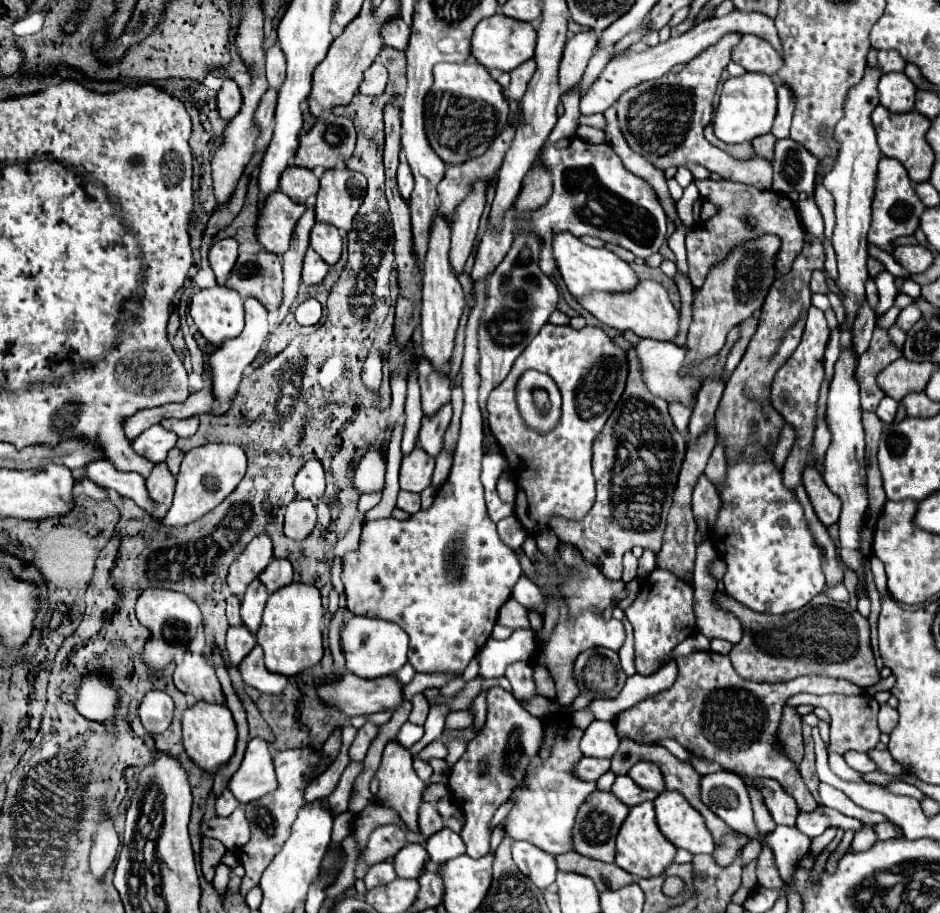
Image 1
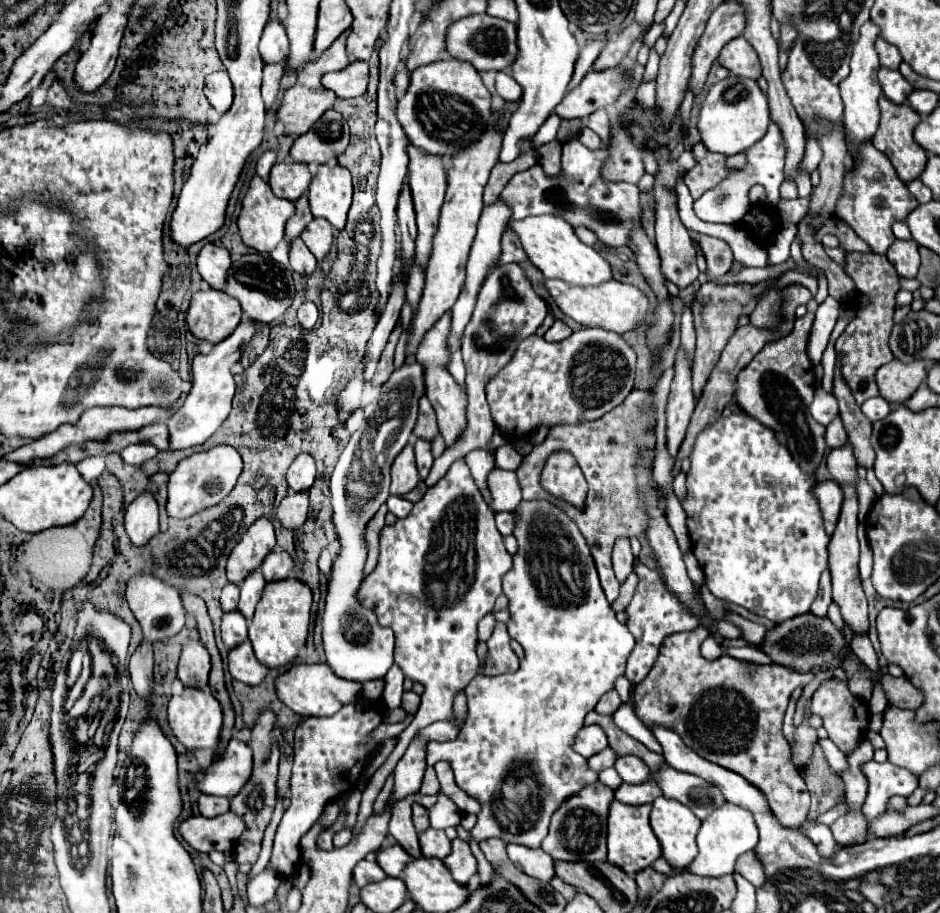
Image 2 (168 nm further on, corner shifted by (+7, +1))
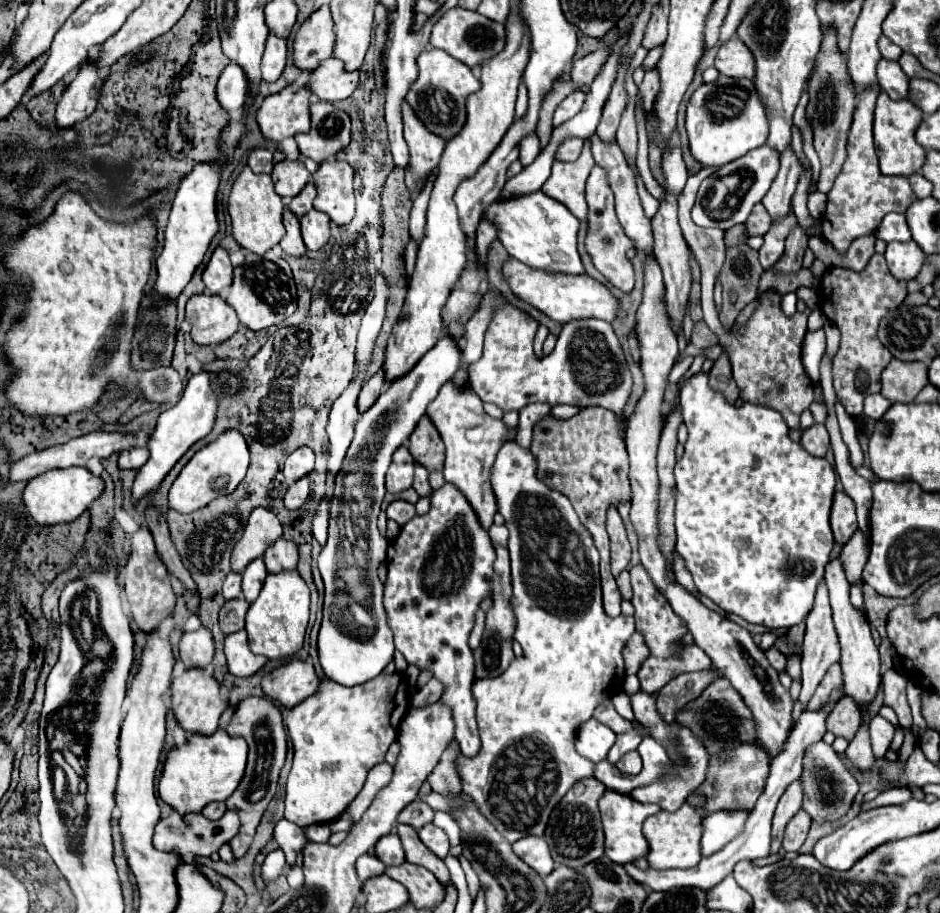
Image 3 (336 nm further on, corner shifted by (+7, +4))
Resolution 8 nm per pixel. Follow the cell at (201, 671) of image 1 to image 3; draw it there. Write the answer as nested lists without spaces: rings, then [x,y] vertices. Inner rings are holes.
[[[208,627],[184,631],[180,639],[180,659],[186,667],[206,667],[214,655],[214,639]]]

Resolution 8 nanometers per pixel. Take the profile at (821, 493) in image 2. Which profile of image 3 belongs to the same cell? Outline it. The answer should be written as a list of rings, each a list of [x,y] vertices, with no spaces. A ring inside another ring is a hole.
[[[836,493],[834,495],[834,509],[832,509],[830,523],[832,523],[834,539],[840,545],[846,545],[848,539],[856,533],[858,523],[856,523],[854,501],[846,493]]]

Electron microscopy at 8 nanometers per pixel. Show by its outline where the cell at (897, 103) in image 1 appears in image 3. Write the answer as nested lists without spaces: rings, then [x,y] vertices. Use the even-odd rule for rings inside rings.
[[[880,59],[876,67],[876,77],[882,87],[890,95],[890,99],[906,99],[908,97],[908,77],[900,69],[898,61]]]

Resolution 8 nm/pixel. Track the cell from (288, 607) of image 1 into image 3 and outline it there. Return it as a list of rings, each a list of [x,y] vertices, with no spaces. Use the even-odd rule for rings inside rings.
[[[282,571],[268,575],[258,599],[246,613],[246,631],[250,651],[268,659],[292,657],[302,649],[310,615],[310,591],[298,571]]]

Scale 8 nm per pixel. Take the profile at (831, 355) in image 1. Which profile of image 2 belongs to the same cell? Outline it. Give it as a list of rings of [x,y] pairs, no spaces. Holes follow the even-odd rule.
[[[818,384],[814,392],[814,402],[812,402],[812,418],[818,424],[828,426],[834,416],[838,416],[838,402],[830,392],[824,390],[822,384]]]

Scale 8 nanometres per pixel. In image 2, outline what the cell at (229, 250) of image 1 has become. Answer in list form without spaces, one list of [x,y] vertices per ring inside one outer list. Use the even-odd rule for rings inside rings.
[[[206,244],[198,254],[198,272],[216,290],[224,288],[230,264],[230,252],[216,244]]]

